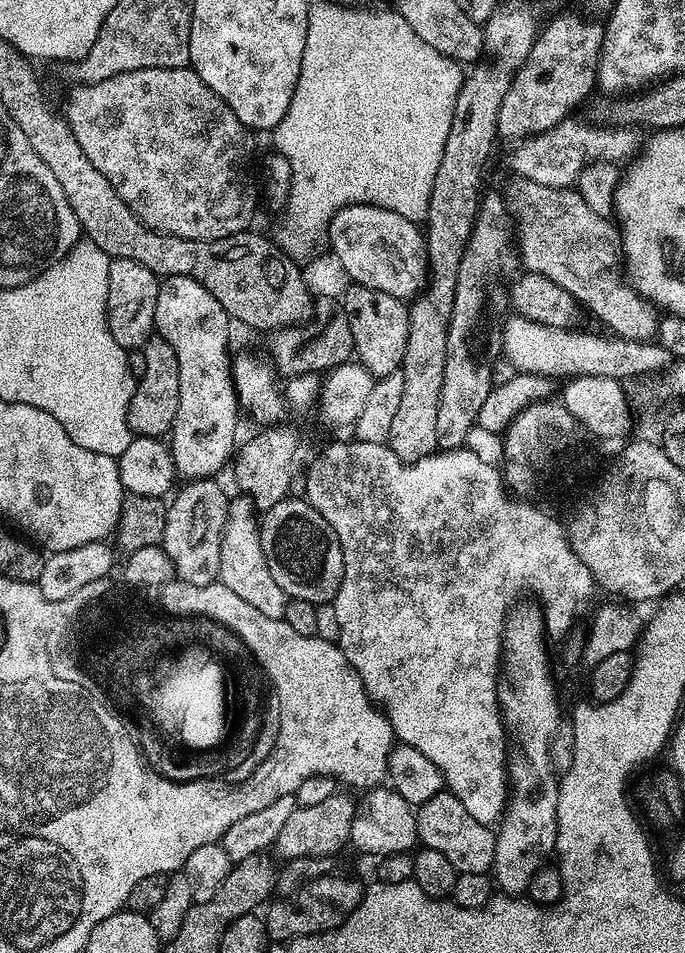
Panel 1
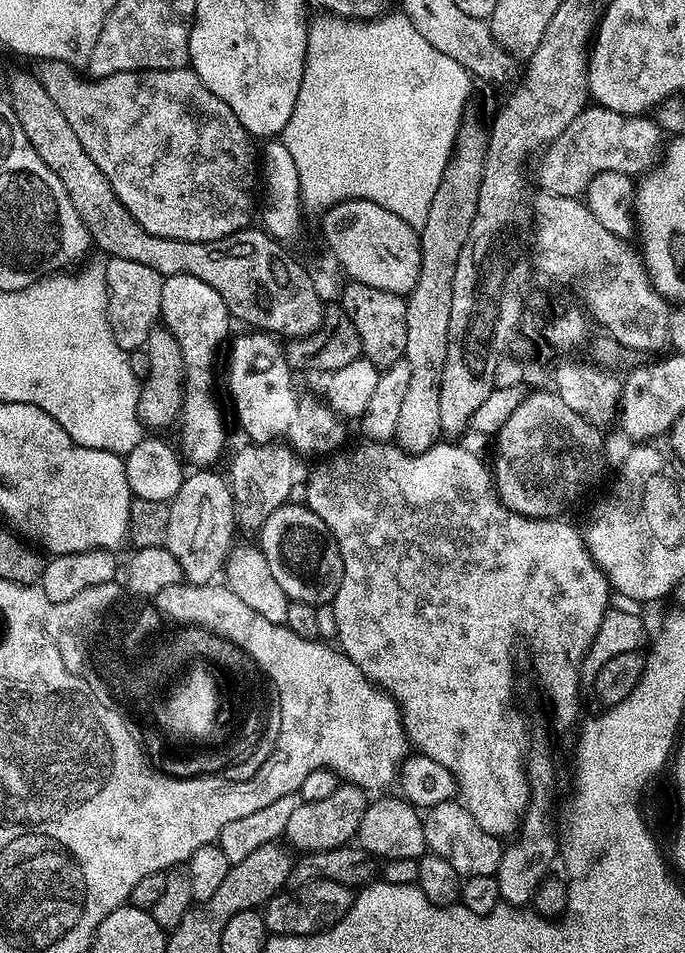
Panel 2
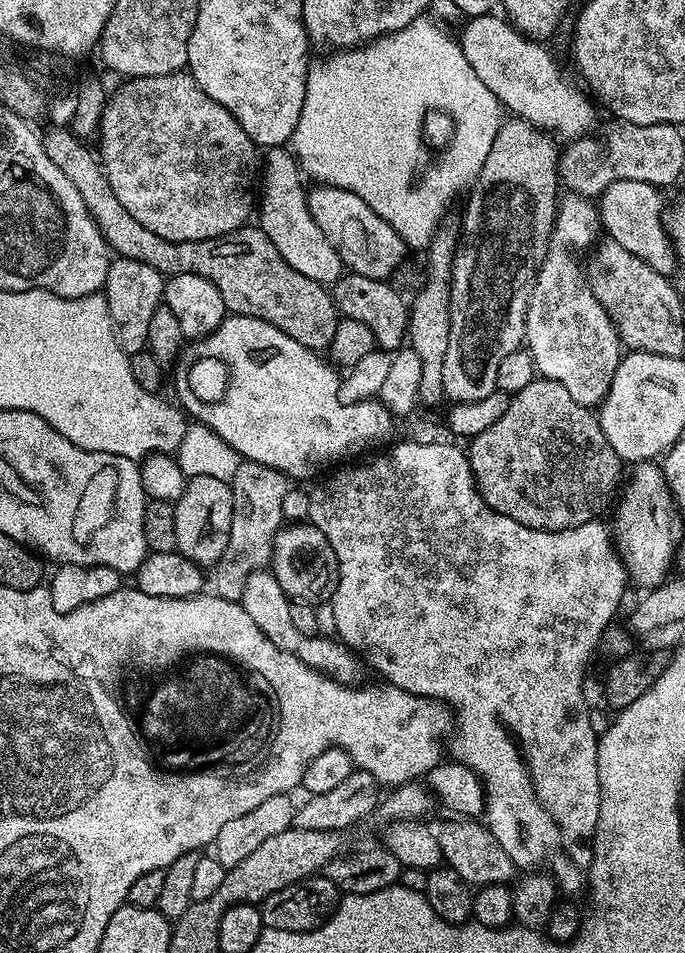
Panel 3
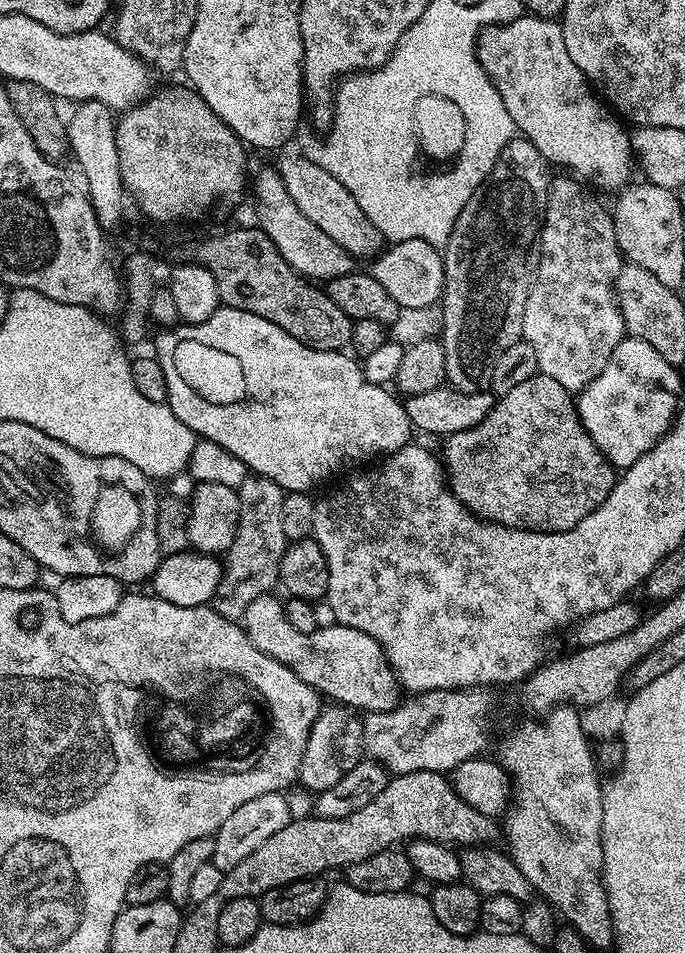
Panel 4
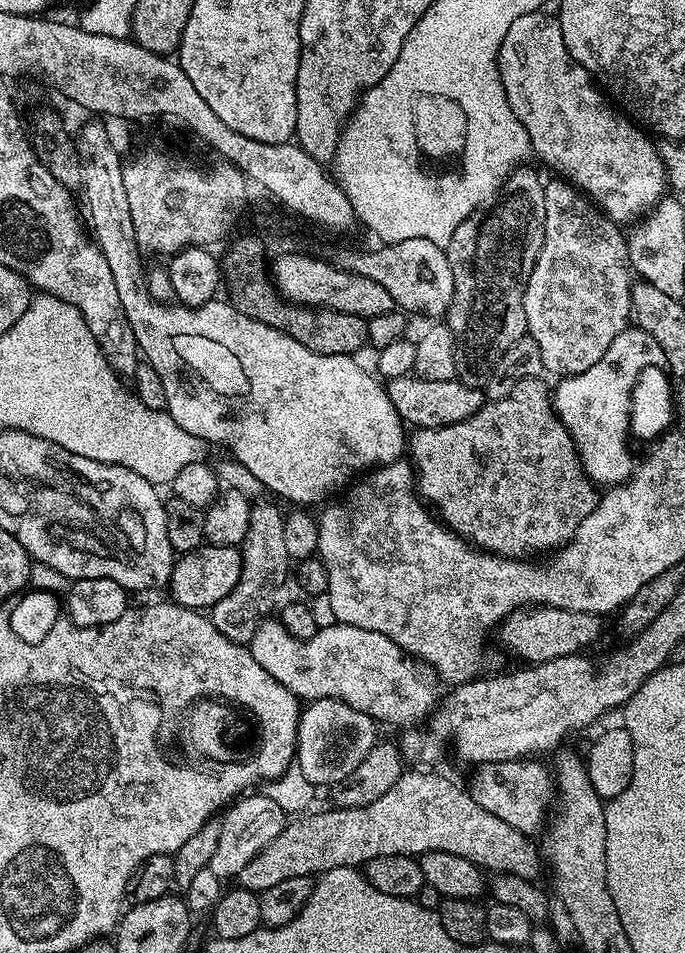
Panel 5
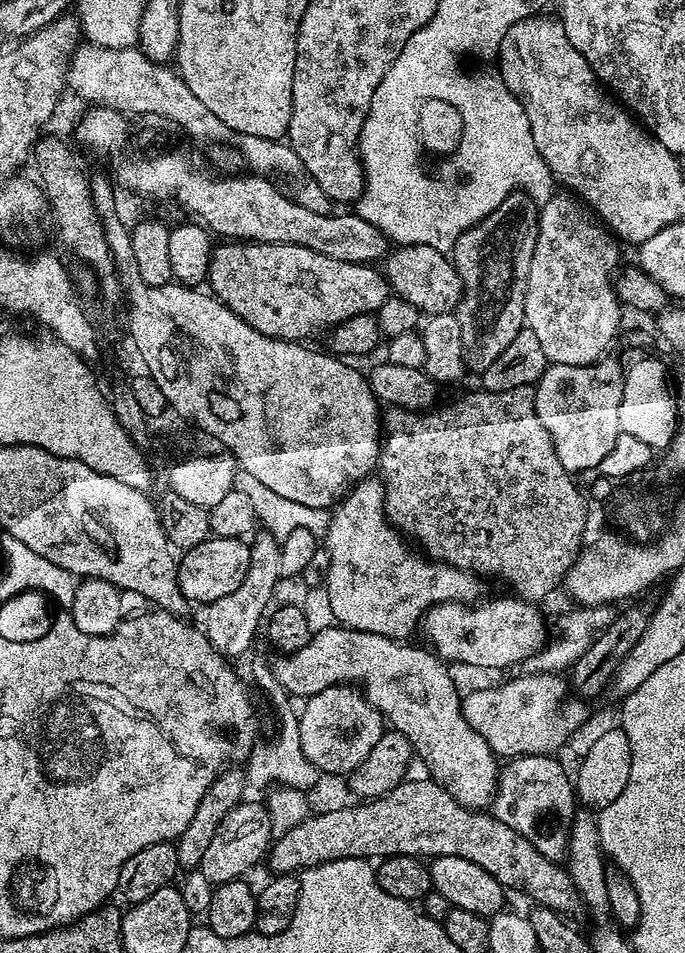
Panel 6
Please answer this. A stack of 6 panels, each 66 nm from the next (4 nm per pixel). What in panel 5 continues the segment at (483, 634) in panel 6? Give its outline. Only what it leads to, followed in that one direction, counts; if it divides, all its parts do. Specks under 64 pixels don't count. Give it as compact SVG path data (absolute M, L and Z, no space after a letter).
M529 606L511 612L505 620L500 621L500 644L508 652L513 652L520 662L529 665L541 664L554 658L575 656L583 653L604 632L604 624L594 612L571 612L561 608Z

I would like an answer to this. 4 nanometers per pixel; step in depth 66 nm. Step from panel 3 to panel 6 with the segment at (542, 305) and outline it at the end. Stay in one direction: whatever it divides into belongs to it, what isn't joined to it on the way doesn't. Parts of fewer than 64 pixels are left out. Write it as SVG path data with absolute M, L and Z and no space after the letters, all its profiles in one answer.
M557 191L538 211L540 229L534 258L530 258L524 323L534 330L549 365L594 364L609 351L620 328L622 305L616 296L614 273L621 245L579 195Z

